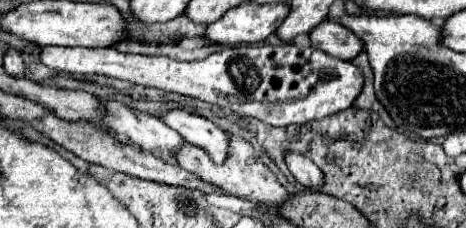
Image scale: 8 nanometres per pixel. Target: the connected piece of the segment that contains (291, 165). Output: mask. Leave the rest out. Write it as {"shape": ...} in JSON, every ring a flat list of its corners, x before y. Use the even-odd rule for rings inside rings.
{"shape":[[285,152,285,164,299,184,303,184,309,190,321,190,323,174,309,158,297,152]]}

